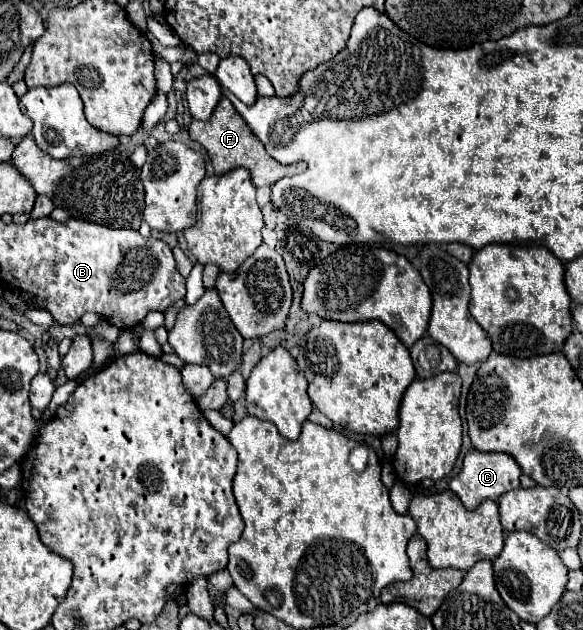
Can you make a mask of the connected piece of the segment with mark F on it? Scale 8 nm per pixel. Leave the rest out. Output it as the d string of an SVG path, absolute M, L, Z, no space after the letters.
M222 97L212 113L212 117L208 121L198 121L198 119L192 119L192 123L188 125L188 133L192 137L192 141L200 143L210 161L212 161L212 167L214 171L220 175L220 173L228 173L230 169L234 167L244 167L250 171L252 175L252 183L254 187L262 187L262 185L272 185L274 181L282 179L282 177L288 177L288 175L296 175L296 173L302 173L306 169L306 165L302 163L294 163L294 165L280 165L280 163L274 163L274 159L266 153L264 145L252 135L250 127L244 123L244 119L236 113L234 105Z

